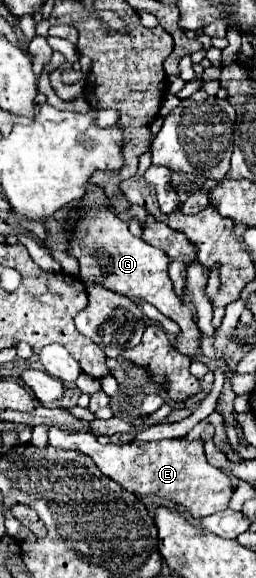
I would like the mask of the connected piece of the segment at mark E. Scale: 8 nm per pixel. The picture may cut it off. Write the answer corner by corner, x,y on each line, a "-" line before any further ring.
51,428
49,444
55,448
77,450
91,456
97,468
115,480
121,488
145,498
149,494
171,500
183,506
193,518
205,518
225,510
231,500
231,478
225,470
211,466
205,460
203,440
157,440
157,442
127,442
127,444
99,444
89,432
63,432

